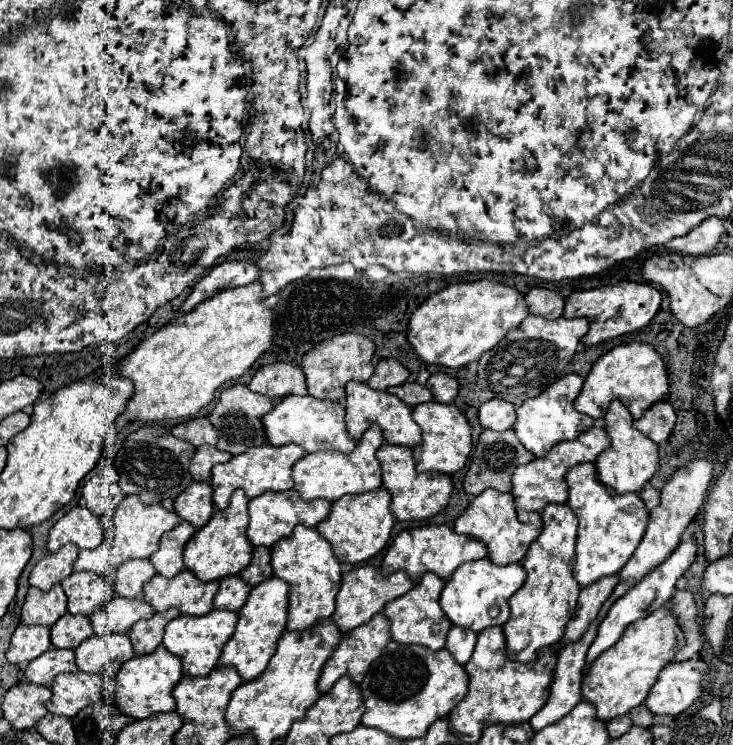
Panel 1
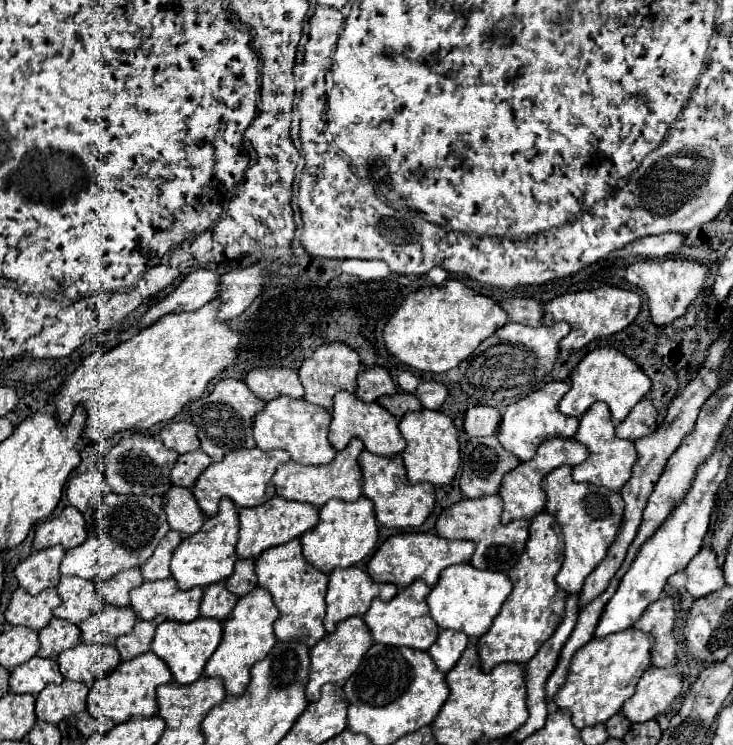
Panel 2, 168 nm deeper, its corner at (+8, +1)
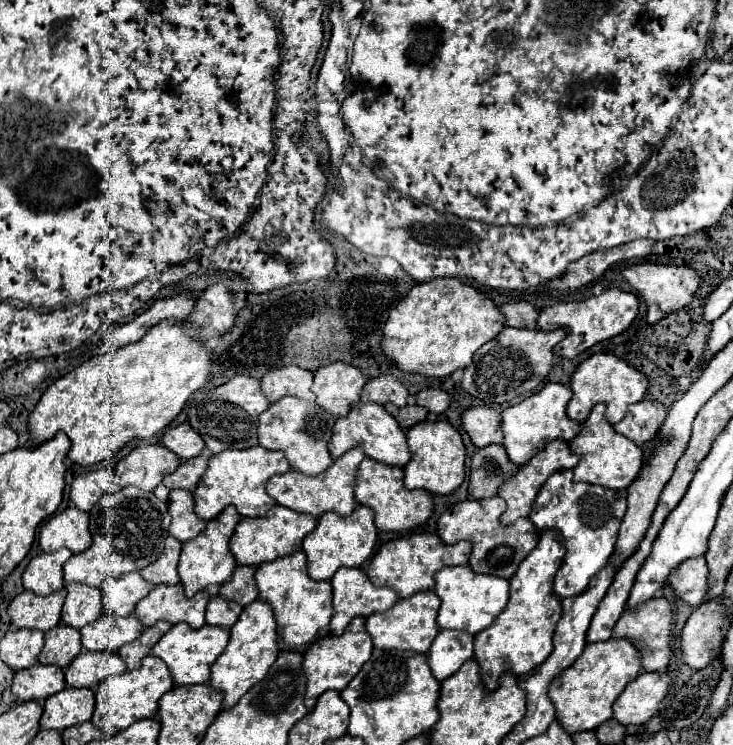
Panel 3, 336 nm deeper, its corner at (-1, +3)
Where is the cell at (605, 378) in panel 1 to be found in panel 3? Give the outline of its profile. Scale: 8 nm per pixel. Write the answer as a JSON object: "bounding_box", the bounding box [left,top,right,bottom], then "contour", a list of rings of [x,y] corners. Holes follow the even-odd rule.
{"bounding_box":[567,353,649,423],"contour":[[[595,353],[589,359],[585,359],[571,377],[573,399],[567,405],[567,415],[571,419],[583,423],[593,405],[607,403],[607,419],[611,423],[617,423],[629,411],[629,405],[639,403],[645,397],[647,385],[649,385],[647,377],[641,371],[637,371],[635,367],[631,367],[629,363],[625,363],[621,357],[615,357],[611,353]]]}

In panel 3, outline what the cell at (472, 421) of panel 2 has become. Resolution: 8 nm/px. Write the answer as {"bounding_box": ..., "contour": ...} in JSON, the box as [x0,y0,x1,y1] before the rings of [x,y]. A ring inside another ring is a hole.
{"bounding_box":[463,407,501,447],"contour":[[[473,407],[463,413],[463,429],[477,447],[501,443],[501,411],[489,407]]]}

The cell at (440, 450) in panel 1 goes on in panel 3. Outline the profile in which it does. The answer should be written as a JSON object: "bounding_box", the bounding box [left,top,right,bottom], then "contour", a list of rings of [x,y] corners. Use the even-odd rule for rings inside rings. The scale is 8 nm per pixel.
{"bounding_box":[405,419,465,495],"contour":[[[443,419],[421,421],[407,431],[407,443],[411,451],[411,461],[405,465],[405,487],[425,489],[435,495],[447,495],[455,491],[465,479],[465,445],[459,431]]]}

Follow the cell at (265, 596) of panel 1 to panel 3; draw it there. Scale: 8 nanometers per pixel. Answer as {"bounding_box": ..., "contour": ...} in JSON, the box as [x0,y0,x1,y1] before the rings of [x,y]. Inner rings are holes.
{"bounding_box":[209,599,279,707],"contour":[[[257,599],[257,601],[253,601],[253,605],[247,605],[241,611],[237,623],[231,627],[229,645],[213,663],[209,685],[213,689],[223,691],[225,707],[233,707],[255,683],[259,683],[267,675],[267,671],[275,663],[277,655],[279,655],[277,623],[275,623],[273,609],[269,603]]]}

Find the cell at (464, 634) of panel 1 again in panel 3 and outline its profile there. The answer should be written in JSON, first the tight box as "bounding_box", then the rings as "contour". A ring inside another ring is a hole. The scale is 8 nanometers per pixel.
{"bounding_box":[429,629,473,681],"contour":[[[443,629],[429,649],[429,667],[433,675],[443,681],[459,671],[459,667],[473,657],[473,635]]]}

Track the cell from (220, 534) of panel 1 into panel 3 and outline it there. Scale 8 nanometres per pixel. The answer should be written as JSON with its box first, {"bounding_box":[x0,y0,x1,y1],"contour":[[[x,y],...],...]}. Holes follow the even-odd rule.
{"bounding_box":[179,505,241,597],"contour":[[[229,505],[219,517],[207,523],[205,531],[199,537],[183,545],[181,559],[179,559],[179,577],[187,597],[193,597],[195,593],[203,591],[207,585],[223,585],[225,581],[229,581],[229,577],[233,577],[233,569],[237,567],[237,561],[229,549],[229,541],[239,521],[241,521],[241,515],[237,513],[237,509],[233,509],[233,505]]]}

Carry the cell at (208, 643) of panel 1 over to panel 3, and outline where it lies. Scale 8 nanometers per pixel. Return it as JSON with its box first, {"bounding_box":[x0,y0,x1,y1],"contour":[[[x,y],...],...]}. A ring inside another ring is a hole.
{"bounding_box":[153,623,229,685],"contour":[[[175,623],[153,647],[153,655],[161,657],[175,679],[177,685],[197,685],[207,683],[211,675],[211,665],[223,653],[229,641],[229,631],[217,629],[215,625],[203,625],[201,629],[187,627],[185,623]]]}

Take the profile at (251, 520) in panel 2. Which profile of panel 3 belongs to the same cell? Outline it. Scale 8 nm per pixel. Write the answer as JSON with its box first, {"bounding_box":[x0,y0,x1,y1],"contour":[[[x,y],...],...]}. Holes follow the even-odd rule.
{"bounding_box":[231,505,317,567],"contour":[[[275,505],[269,509],[265,517],[243,517],[235,529],[235,535],[231,537],[231,551],[239,565],[251,565],[257,567],[265,561],[273,561],[283,555],[291,555],[295,549],[301,549],[303,537],[317,525],[315,517],[309,517],[309,513],[297,513],[291,509],[285,509],[283,505]]]}

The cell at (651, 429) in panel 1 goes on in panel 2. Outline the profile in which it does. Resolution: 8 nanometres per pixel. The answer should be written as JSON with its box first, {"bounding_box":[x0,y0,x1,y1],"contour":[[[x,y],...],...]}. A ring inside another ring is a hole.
{"bounding_box":[616,399,658,441],"contour":[[[642,399],[640,403],[634,405],[630,415],[616,425],[616,435],[620,439],[636,441],[638,437],[644,437],[656,431],[656,427],[658,427],[658,411],[650,401]]]}

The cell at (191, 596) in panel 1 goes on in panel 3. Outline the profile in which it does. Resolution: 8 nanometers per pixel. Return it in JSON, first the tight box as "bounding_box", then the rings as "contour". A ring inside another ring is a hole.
{"bounding_box":[135,585,209,629],"contour":[[[159,585],[145,595],[137,607],[135,615],[141,619],[145,627],[151,627],[155,621],[169,623],[187,623],[193,629],[205,625],[205,607],[209,601],[207,591],[199,591],[195,597],[185,597],[183,585]]]}

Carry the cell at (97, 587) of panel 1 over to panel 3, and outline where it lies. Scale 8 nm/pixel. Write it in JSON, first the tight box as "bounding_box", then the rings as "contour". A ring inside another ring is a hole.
{"bounding_box":[61,583,105,629],"contour":[[[67,583],[67,599],[63,605],[61,621],[75,629],[93,623],[105,605],[101,605],[101,591],[81,583]]]}

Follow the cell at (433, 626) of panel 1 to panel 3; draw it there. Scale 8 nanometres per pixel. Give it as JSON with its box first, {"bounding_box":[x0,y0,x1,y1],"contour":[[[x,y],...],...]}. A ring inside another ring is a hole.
{"bounding_box":[367,591,439,653],"contour":[[[421,591],[413,597],[399,599],[391,609],[373,613],[367,619],[367,633],[373,639],[373,645],[379,649],[403,649],[415,653],[427,653],[433,639],[439,633],[437,625],[437,611],[439,611],[439,597],[435,591]]]}

